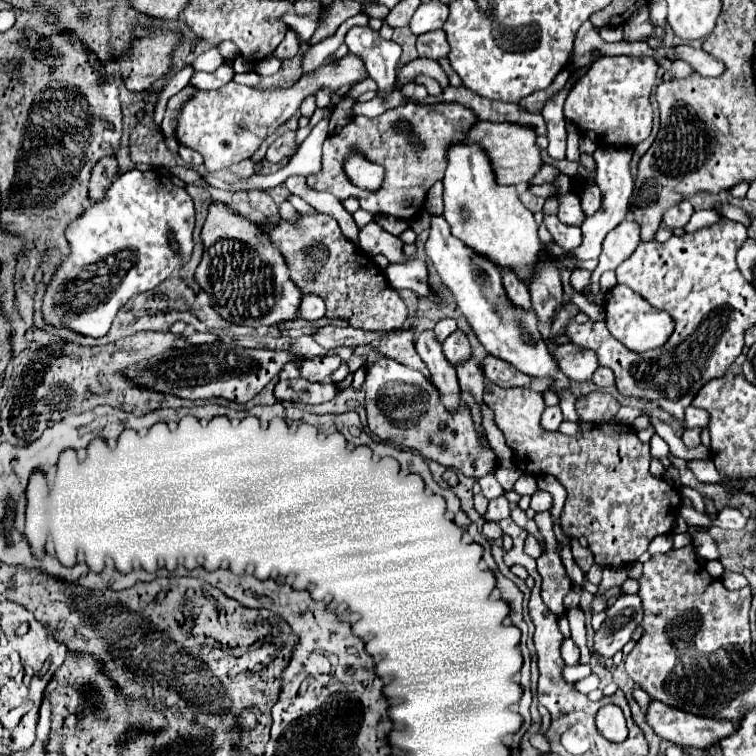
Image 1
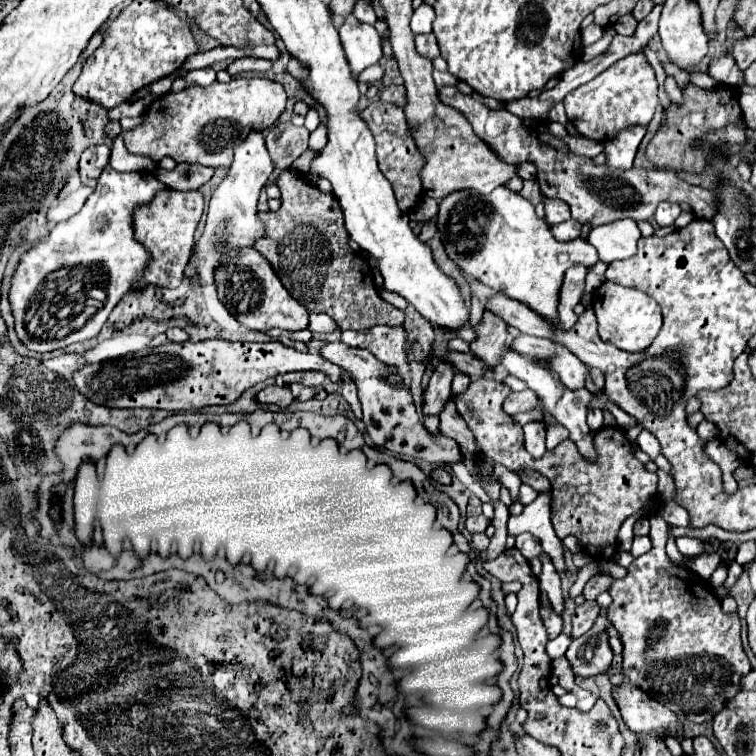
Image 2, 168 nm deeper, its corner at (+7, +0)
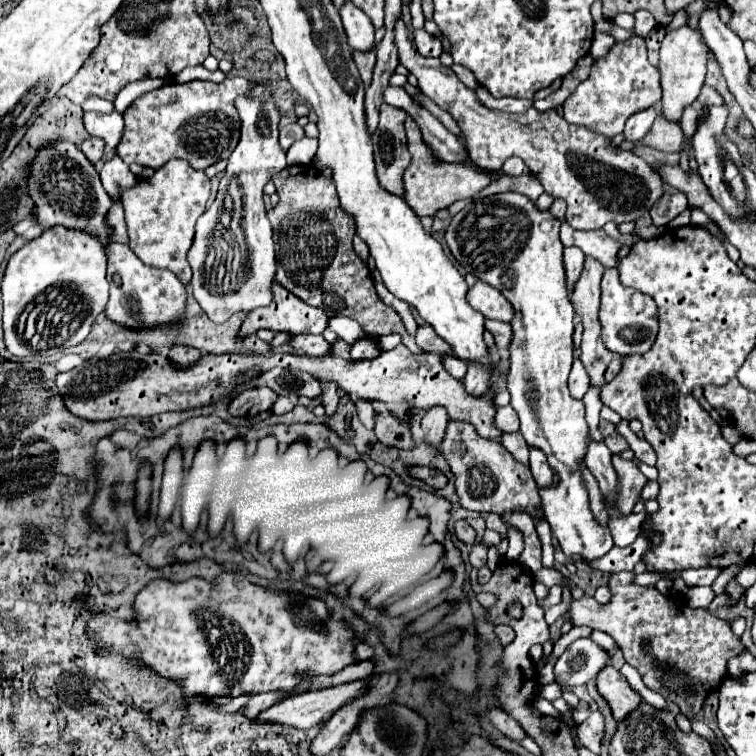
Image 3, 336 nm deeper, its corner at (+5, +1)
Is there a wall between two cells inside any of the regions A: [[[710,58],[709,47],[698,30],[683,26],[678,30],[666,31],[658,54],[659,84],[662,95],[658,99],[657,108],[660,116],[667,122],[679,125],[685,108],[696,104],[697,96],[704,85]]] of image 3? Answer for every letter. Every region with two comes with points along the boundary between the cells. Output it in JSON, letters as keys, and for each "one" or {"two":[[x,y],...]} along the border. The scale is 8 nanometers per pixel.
{"A":"one"}

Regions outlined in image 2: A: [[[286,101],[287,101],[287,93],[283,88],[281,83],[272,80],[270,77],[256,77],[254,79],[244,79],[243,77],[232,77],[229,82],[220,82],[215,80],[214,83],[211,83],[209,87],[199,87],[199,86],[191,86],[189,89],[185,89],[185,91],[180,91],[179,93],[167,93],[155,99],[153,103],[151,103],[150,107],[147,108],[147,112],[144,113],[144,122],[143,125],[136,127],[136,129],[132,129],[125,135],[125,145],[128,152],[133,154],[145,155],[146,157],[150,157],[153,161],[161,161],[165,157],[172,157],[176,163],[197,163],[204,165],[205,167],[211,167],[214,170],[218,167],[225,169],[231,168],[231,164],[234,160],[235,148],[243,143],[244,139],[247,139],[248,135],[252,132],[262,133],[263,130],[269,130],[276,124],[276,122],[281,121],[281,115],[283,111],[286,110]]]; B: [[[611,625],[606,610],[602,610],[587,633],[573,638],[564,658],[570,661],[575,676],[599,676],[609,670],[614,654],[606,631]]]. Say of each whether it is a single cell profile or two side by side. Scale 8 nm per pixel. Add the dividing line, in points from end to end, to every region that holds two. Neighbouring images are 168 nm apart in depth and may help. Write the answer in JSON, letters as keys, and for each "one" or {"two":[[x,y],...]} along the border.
{"A":"one","B":"one"}

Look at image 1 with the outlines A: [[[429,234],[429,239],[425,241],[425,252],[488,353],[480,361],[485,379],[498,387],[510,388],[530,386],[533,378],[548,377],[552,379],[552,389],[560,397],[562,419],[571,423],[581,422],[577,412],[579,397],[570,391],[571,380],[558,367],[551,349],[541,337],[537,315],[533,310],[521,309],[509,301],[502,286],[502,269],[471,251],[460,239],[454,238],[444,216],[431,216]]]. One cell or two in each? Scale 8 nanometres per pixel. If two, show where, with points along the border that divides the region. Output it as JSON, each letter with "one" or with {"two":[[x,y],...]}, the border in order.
{"A":{"two":[[488,354],[505,360],[521,372],[533,377]]}}

